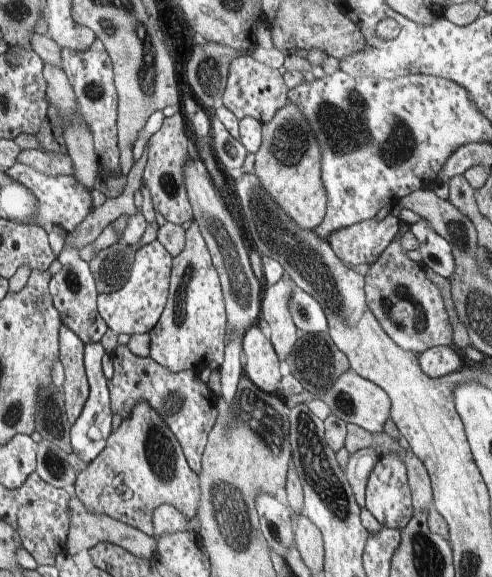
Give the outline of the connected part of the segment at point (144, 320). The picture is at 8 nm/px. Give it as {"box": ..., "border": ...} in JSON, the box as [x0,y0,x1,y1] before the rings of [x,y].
{"box":[97,241,173,336],"border":[[[160,241],[150,242],[136,251],[130,270],[129,280],[114,293],[99,293],[97,295],[98,313],[100,313],[102,319],[107,323],[109,329],[117,336],[120,335],[120,333],[148,334],[149,331],[154,329],[154,326],[158,323],[167,302],[172,262],[173,257]]]}

